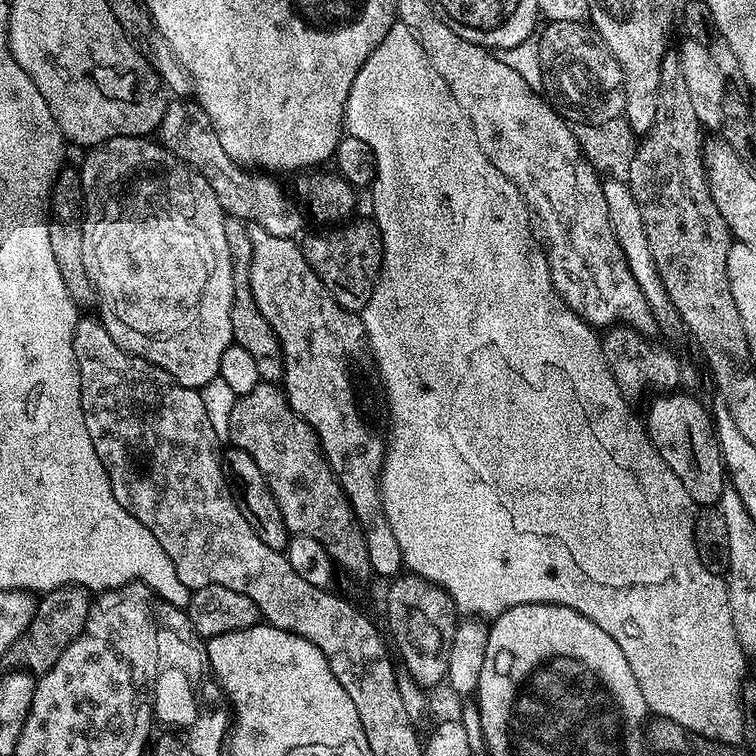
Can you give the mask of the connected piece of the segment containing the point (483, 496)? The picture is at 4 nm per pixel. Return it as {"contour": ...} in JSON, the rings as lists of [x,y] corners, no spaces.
{"contour":[[[399,22],[393,24],[391,30],[386,34],[386,38],[382,38],[382,42],[378,42],[376,49],[368,55],[362,70],[358,70],[358,74],[354,78],[354,84],[350,86],[350,94],[346,98],[344,126],[347,135],[358,138],[358,142],[362,142],[368,147],[374,161],[374,171],[370,185],[370,193],[372,192],[372,212],[370,212],[370,216],[371,219],[375,220],[380,231],[382,246],[384,247],[384,261],[380,267],[380,277],[376,280],[376,285],[372,291],[372,297],[368,299],[362,310],[362,319],[368,347],[372,350],[372,357],[376,360],[376,368],[380,372],[381,380],[384,382],[384,390],[388,393],[390,439],[386,444],[384,469],[380,475],[380,497],[384,500],[384,513],[390,522],[390,530],[394,530],[394,538],[398,538],[398,546],[402,546],[404,568],[411,575],[429,580],[432,584],[447,592],[449,600],[452,601],[452,607],[456,609],[457,613],[468,618],[495,618],[502,615],[507,608],[522,606],[523,604],[561,604],[586,618],[590,618],[590,622],[602,626],[602,630],[606,630],[606,634],[610,634],[610,638],[614,638],[614,642],[618,642],[618,646],[622,646],[622,654],[626,654],[626,662],[630,662],[630,670],[634,670],[634,678],[638,678],[642,698],[646,698],[649,709],[657,717],[673,720],[678,726],[682,726],[695,736],[705,736],[708,740],[715,740],[718,744],[739,745],[744,740],[744,710],[746,705],[742,699],[742,693],[746,679],[746,673],[744,673],[746,653],[740,647],[740,639],[736,637],[736,631],[734,630],[732,611],[728,605],[728,585],[717,573],[708,569],[707,563],[696,550],[694,526],[698,515],[698,505],[690,498],[686,486],[682,486],[678,474],[674,474],[674,470],[670,470],[670,466],[666,466],[666,462],[658,454],[658,450],[652,445],[652,441],[648,439],[648,433],[641,417],[639,420],[632,413],[632,408],[628,405],[631,404],[629,397],[625,396],[624,391],[618,386],[618,382],[608,365],[608,359],[604,356],[604,346],[597,329],[586,323],[577,312],[570,310],[570,306],[557,294],[550,274],[548,258],[537,233],[534,231],[534,220],[529,213],[524,195],[516,189],[514,182],[510,182],[510,178],[506,178],[506,174],[502,174],[498,170],[498,166],[494,166],[494,162],[490,162],[490,158],[486,158],[486,154],[478,142],[478,134],[474,134],[474,126],[470,126],[470,118],[464,113],[462,106],[458,106],[458,102],[454,98],[450,86],[446,86],[442,74],[438,74],[438,70],[434,70],[430,58],[426,58],[426,50],[422,50],[416,35],[404,24]]]}

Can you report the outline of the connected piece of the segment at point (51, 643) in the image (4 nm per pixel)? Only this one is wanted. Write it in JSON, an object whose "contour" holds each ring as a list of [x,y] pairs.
{"contour":[[[61,586],[45,591],[39,597],[36,613],[32,616],[32,624],[28,627],[27,632],[16,641],[10,656],[11,659],[16,659],[17,665],[23,666],[27,671],[33,674],[43,674],[49,668],[54,666],[54,662],[64,651],[70,647],[73,640],[83,632],[86,626],[86,618],[90,607],[90,592],[89,589],[83,586]]]}

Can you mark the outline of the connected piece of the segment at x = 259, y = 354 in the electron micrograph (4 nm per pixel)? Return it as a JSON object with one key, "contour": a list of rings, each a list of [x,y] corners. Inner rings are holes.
{"contour":[[[225,215],[224,229],[226,230],[226,246],[230,250],[232,263],[232,281],[234,282],[234,298],[230,310],[232,323],[232,339],[247,350],[258,366],[261,381],[276,382],[284,375],[284,358],[280,354],[280,342],[276,339],[275,332],[266,322],[266,318],[258,310],[254,302],[254,294],[250,286],[250,262],[252,261],[252,243],[250,242],[250,227],[237,216]]]}

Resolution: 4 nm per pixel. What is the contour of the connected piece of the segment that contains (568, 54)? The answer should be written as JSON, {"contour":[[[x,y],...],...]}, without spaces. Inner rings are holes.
{"contour":[[[554,20],[543,28],[539,33],[540,88],[547,103],[576,126],[598,125],[623,116],[626,90],[622,66],[598,42],[593,29],[579,20]]]}

